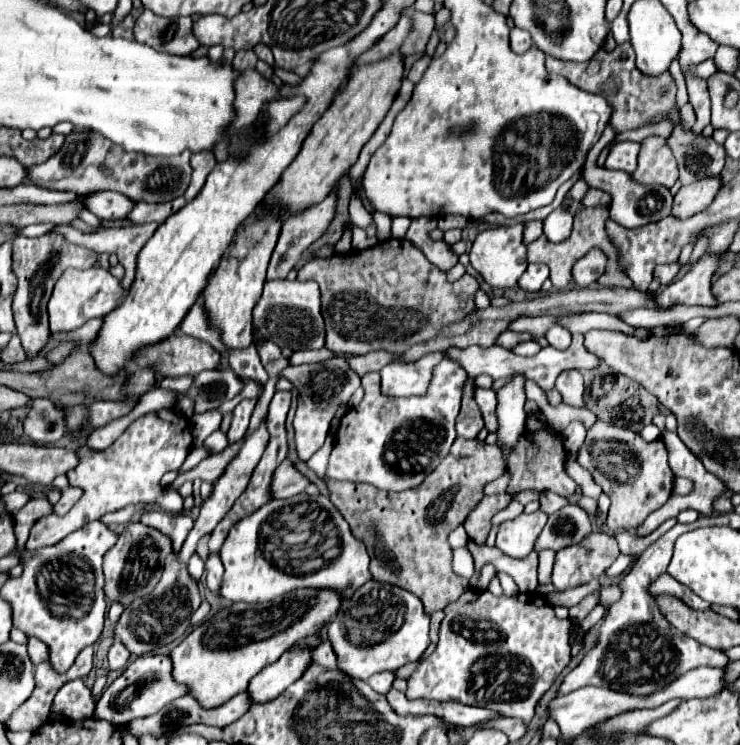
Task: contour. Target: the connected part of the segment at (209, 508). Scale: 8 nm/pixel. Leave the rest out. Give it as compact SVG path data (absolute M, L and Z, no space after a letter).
M261 424L261 426L259 426L259 430L257 430L257 432L253 432L253 434L245 440L245 444L243 444L243 448L239 450L239 454L231 460L231 464L225 468L223 476L217 480L215 490L213 490L211 498L207 498L207 500L203 502L201 512L199 512L199 518L195 520L193 530L189 532L189 536L187 536L187 540L185 540L185 544L183 544L183 548L175 554L179 562L183 562L183 564L187 564L187 562L189 562L189 558L191 558L191 556L195 554L195 550L197 550L199 540L201 540L203 536L207 536L207 534L211 534L211 532L213 532L213 528L215 528L215 526L223 520L223 516L229 512L231 504L241 496L243 488L247 488L247 480L251 478L251 472L255 470L255 464L259 462L259 458L261 458L263 450L265 450L265 446L267 446L267 440L269 440L269 434L267 434L265 424Z

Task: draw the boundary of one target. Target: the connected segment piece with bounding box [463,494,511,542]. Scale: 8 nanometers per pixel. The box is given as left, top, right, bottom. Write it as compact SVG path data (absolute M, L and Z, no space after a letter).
M497 494L497 496L485 496L477 508L469 514L469 518L465 520L465 530L467 534L477 540L477 542L485 542L487 534L491 530L491 518L497 510L505 508L511 502L509 494Z

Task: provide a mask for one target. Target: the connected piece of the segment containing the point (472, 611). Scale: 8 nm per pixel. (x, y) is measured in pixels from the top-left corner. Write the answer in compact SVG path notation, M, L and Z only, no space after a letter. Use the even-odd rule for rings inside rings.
M467 588L455 602L447 604L445 618L439 628L439 642L433 654L429 654L417 670L407 680L407 696L409 698L427 698L427 700L457 700L469 706L483 706L497 710L499 714L519 718L523 724L529 724L539 698L551 688L553 680L561 674L561 670L571 660L569 650L569 634L571 620L559 619L553 612L553 606L539 594L519 594L519 596L499 596L495 598L491 592L477 592L475 588ZM461 618L469 620L487 620L495 624L501 632L497 642L475 642L463 636Z

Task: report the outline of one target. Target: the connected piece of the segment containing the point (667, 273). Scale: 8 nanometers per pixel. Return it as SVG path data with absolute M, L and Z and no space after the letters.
M673 262L673 264L661 264L661 266L655 268L653 278L659 280L661 286L667 286L669 282L673 282L673 278L677 276L677 272L679 272L679 264L677 262Z

